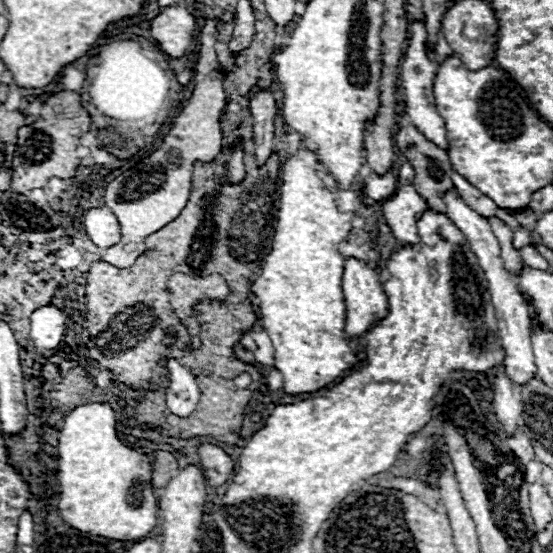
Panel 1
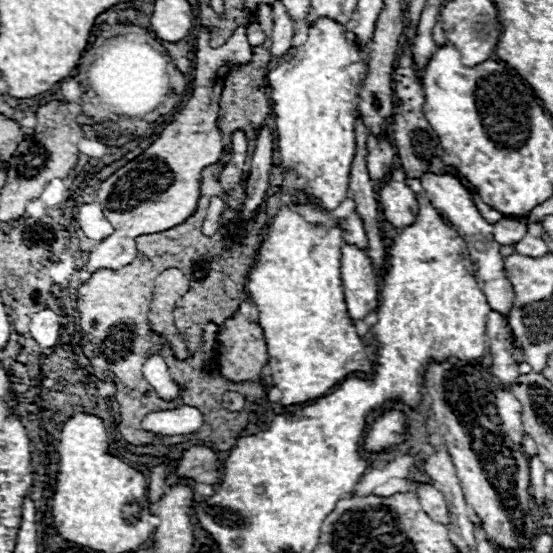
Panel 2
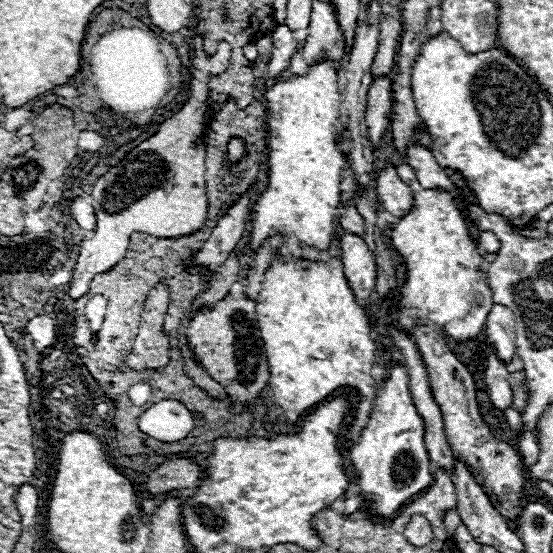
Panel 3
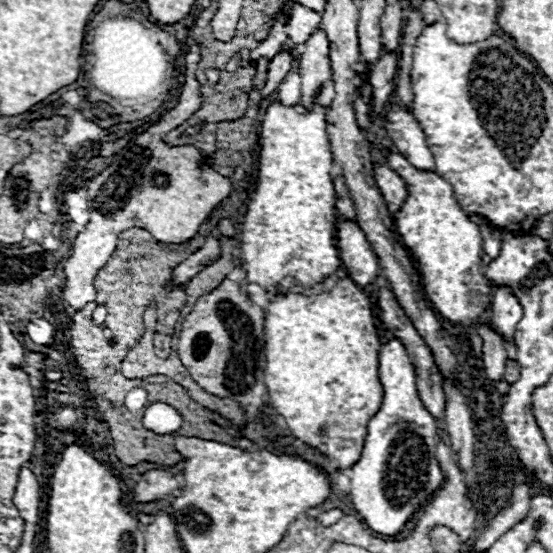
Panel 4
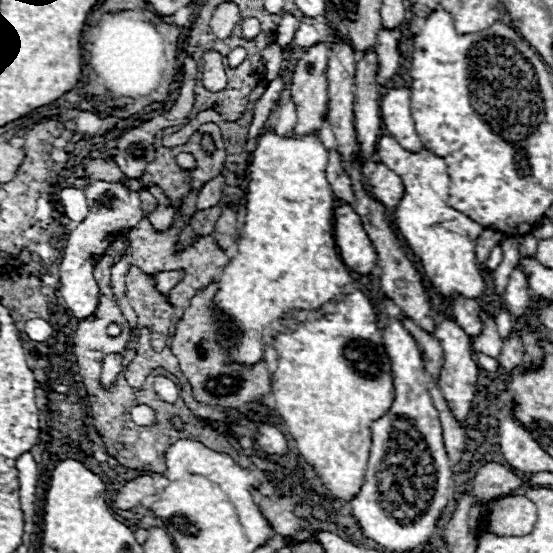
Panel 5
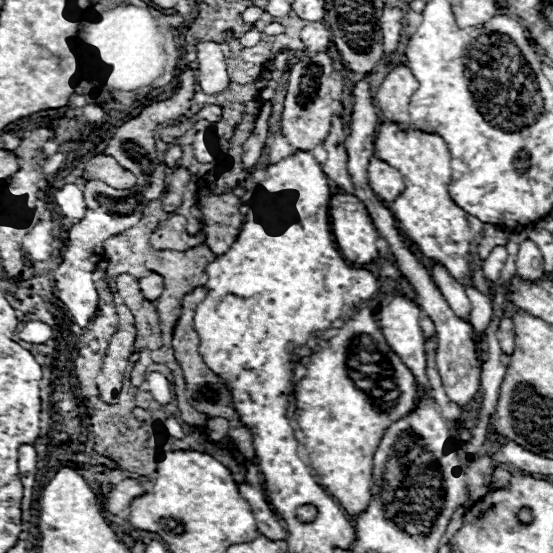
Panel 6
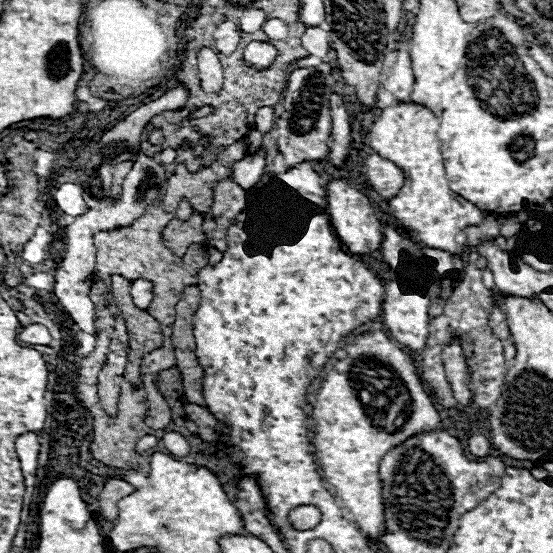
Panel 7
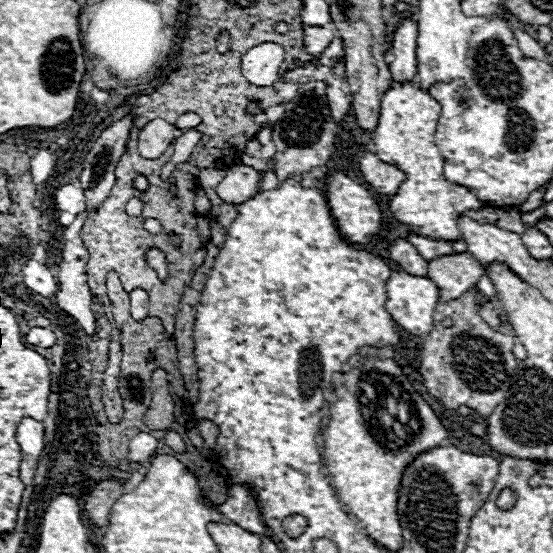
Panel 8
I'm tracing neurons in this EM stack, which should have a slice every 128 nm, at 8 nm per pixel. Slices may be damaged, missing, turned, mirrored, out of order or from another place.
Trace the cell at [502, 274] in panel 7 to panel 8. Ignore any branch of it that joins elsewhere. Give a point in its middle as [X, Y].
[488, 243]

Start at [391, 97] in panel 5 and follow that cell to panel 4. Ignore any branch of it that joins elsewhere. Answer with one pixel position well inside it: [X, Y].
[407, 136]

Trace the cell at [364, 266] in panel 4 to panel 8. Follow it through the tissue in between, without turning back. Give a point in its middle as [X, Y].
[356, 213]

